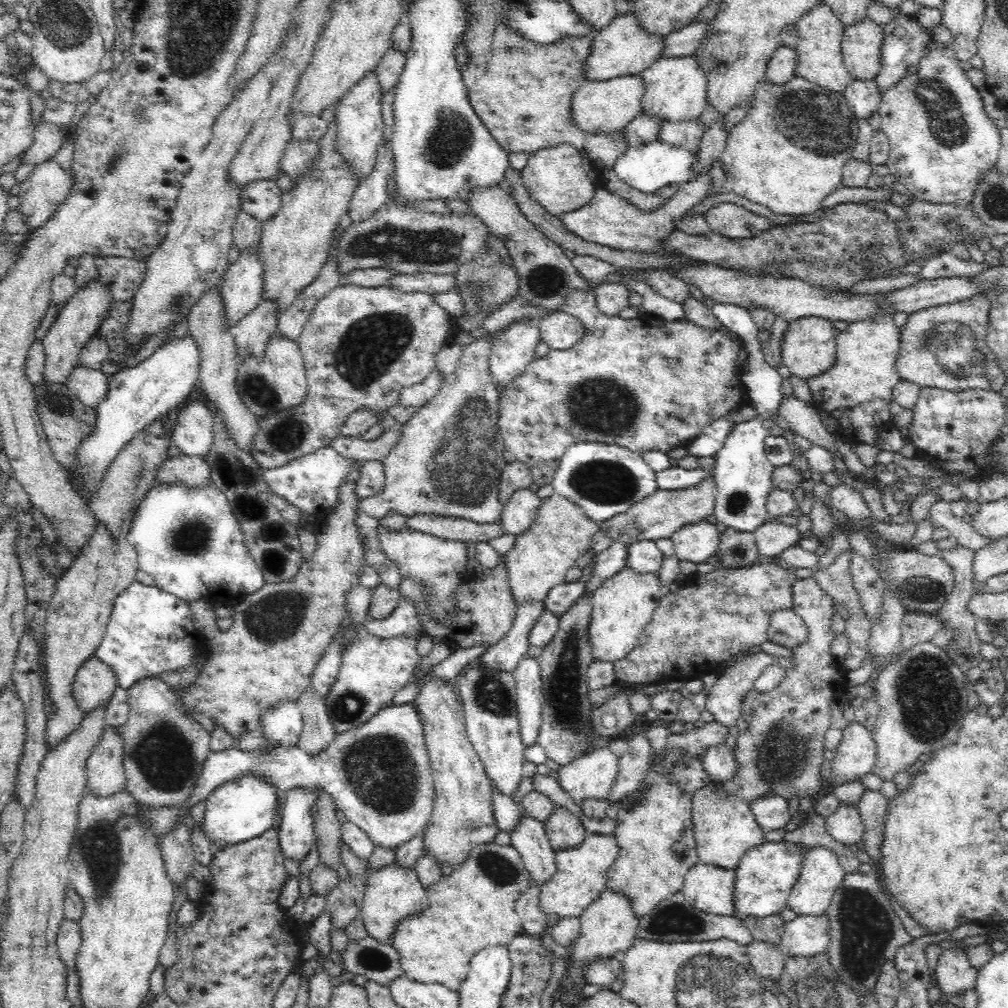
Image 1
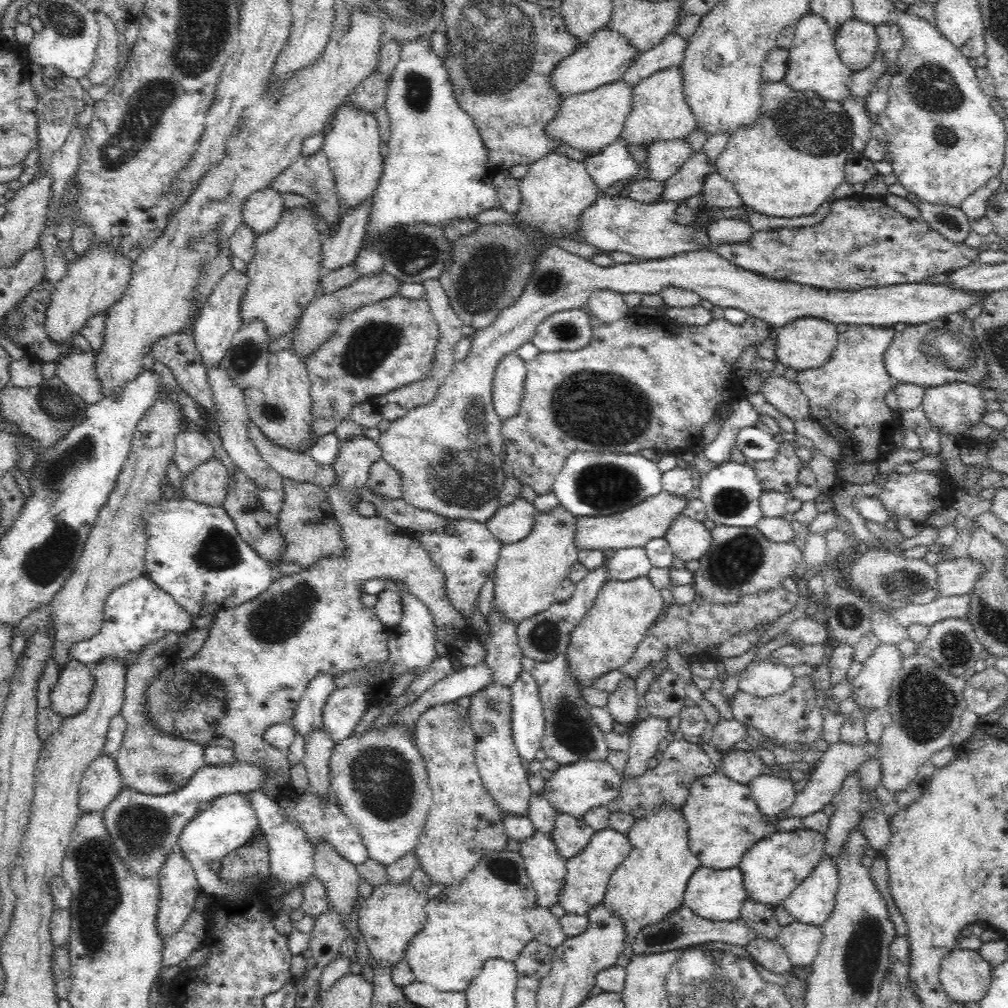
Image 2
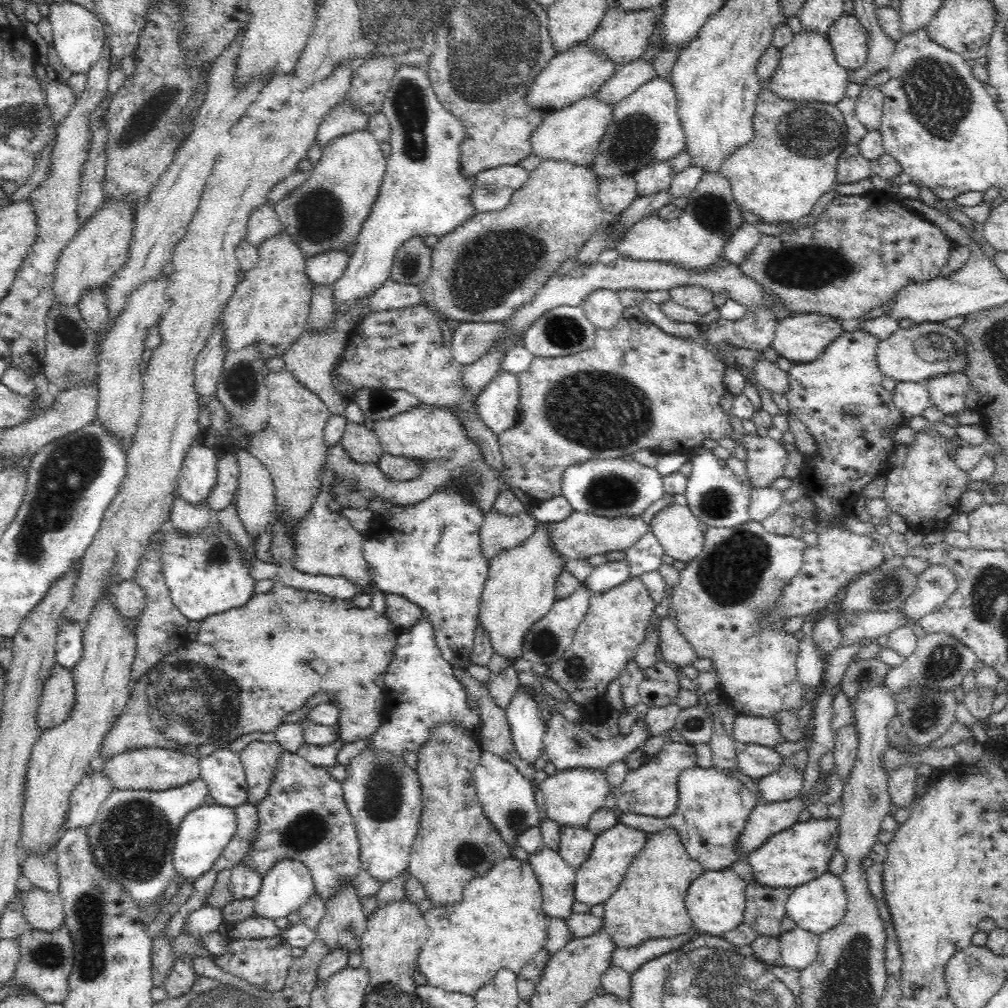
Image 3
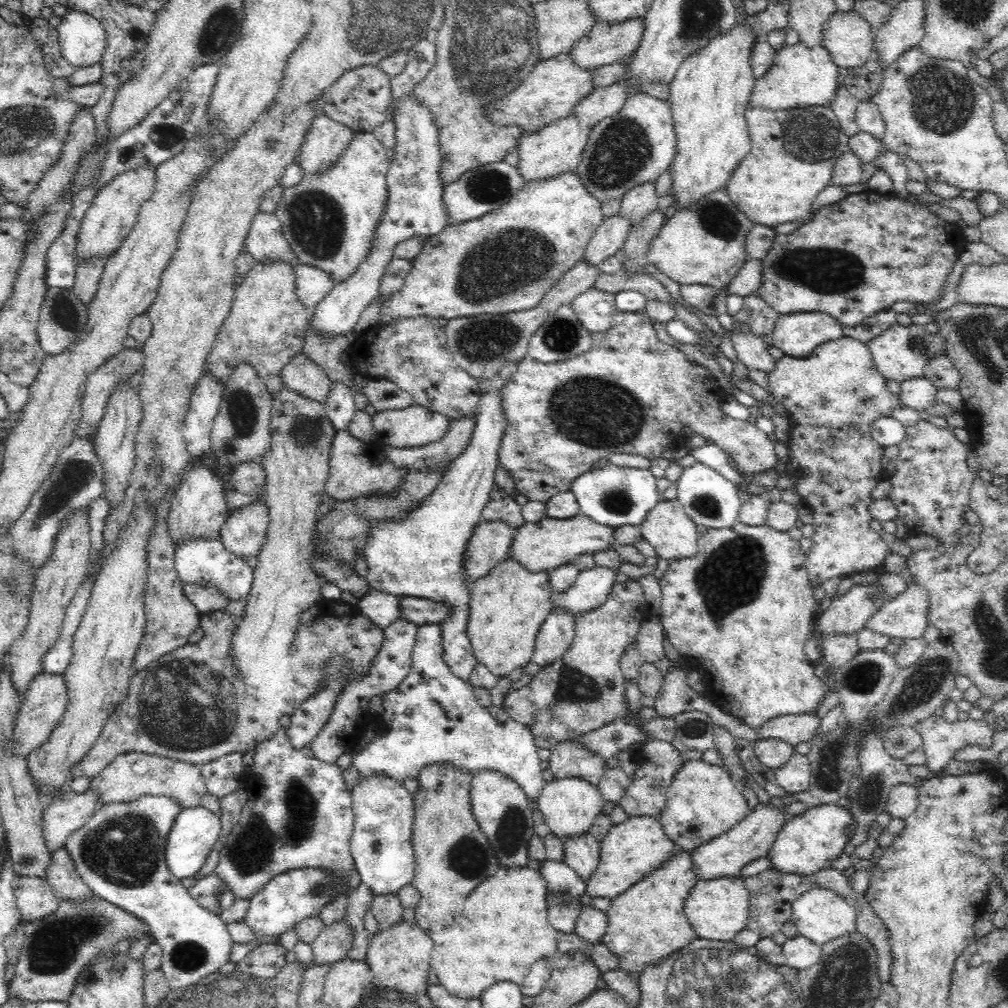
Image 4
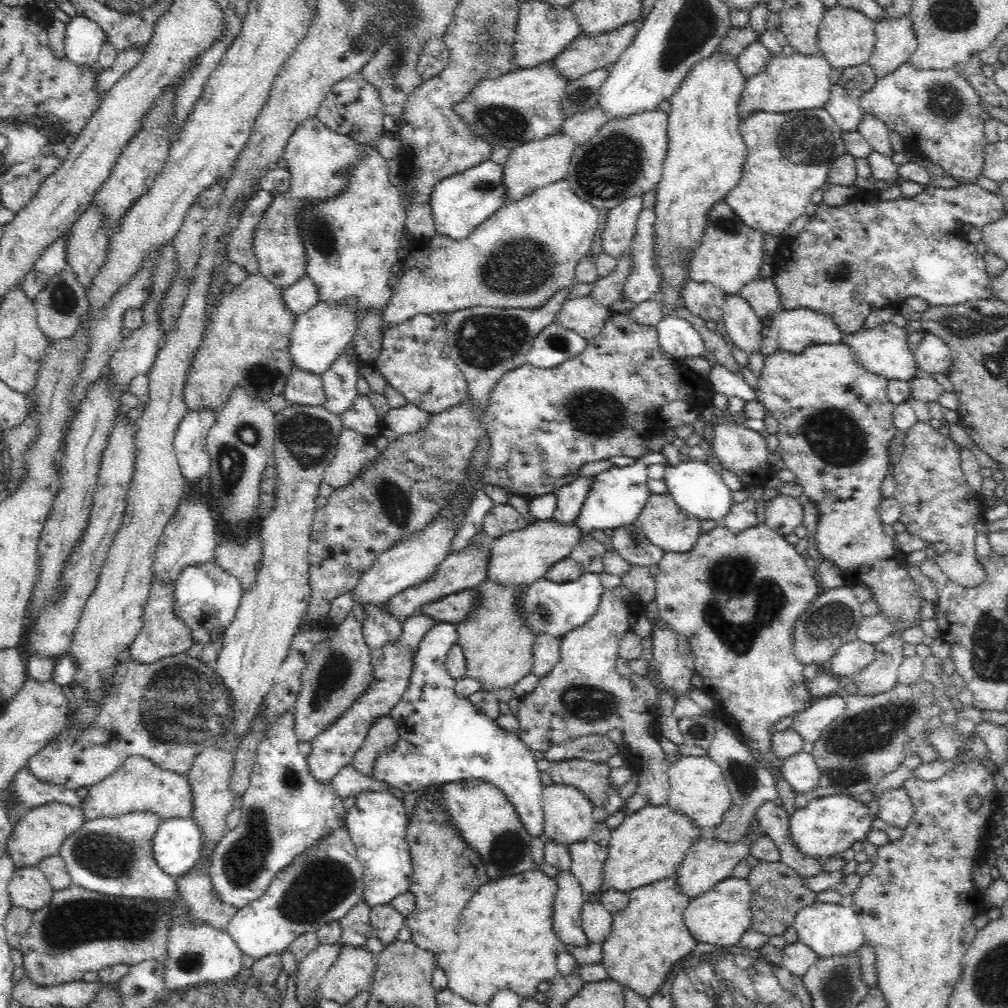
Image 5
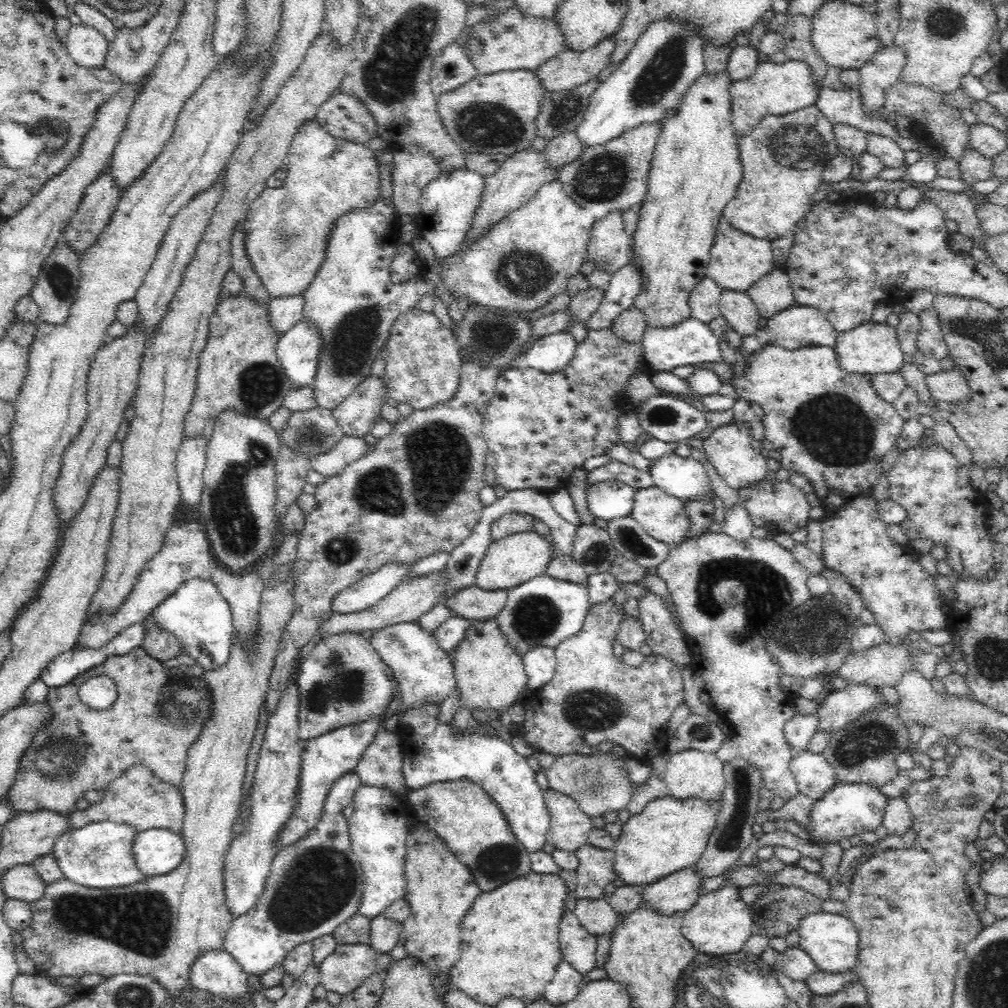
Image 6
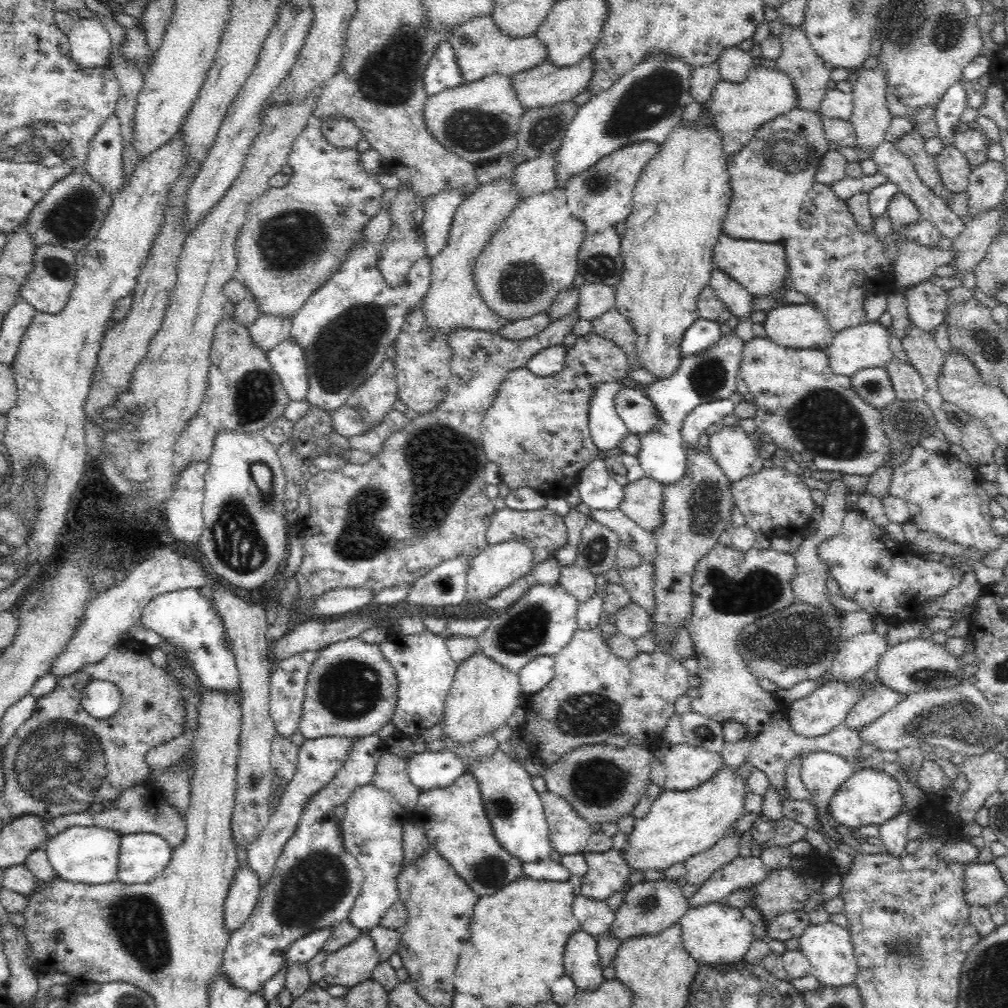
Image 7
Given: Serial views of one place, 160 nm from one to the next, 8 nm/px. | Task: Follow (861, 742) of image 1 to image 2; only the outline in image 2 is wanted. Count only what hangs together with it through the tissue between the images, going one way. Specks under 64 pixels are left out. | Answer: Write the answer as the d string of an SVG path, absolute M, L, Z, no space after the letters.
M842 741L828 746L821 755L819 762L814 766L814 769L812 770L810 777L808 777L808 780L806 780L802 790L795 794L792 806L788 806L786 810L782 810L780 814L774 814L772 817L764 818L768 831L774 832L780 830L780 828L777 829L776 827L779 822L785 818L792 818L793 816L805 817L809 814L822 811L823 806L831 803L831 800L840 789L841 782L844 779L844 776L847 775L848 771L856 768L860 769L860 764L866 762L868 758L874 758L874 756L877 756L878 751L878 745L875 745L872 742L865 747L848 745L847 743L842 743Z

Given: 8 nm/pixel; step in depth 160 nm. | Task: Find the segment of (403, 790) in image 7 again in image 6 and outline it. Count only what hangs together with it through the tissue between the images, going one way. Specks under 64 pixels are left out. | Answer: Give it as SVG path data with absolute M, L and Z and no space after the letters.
M380 728L364 752L358 771L364 784L386 788L399 800L406 800L410 788L403 775L403 752L399 734Z

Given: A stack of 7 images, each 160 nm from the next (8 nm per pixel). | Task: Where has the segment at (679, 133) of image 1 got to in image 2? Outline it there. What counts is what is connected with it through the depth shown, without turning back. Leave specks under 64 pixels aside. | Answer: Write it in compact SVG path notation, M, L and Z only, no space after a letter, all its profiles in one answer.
M685 139L652 143L647 148L648 179L666 182L688 162L691 155L693 152Z

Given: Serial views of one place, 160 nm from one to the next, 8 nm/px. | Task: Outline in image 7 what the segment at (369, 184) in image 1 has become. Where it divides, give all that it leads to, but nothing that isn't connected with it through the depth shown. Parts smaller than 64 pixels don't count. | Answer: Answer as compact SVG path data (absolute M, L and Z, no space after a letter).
M260 315L248 326L248 333L250 333L252 343L264 353L288 339L290 330L290 319L274 317L274 315Z

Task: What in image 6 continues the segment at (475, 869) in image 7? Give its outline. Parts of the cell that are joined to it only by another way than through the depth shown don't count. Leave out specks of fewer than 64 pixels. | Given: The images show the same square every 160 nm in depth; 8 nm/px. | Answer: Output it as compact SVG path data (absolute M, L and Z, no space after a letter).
M460 778L454 782L439 782L424 786L418 790L411 789L407 796L414 812L416 812L416 823L424 824L428 829L434 831L442 841L447 844L451 854L461 863L468 866L476 882L480 882L480 890L496 890L496 886L502 886L504 882L520 878L531 871L529 854L522 843L516 841L504 814L496 801L482 790L475 782L468 778Z

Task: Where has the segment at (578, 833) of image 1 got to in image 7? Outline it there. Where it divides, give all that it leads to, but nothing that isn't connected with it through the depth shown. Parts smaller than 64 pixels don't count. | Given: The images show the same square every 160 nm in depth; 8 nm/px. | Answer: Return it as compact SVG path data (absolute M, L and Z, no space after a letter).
M616 850L586 854L587 873L582 877L581 894L606 902L617 892L625 894L632 886L632 870Z

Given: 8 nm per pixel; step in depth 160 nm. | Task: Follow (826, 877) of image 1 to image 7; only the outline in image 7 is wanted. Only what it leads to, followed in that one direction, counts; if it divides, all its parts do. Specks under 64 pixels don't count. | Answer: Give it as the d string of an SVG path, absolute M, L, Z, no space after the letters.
M832 921L806 927L799 938L799 949L810 961L811 972L822 987L843 987L852 985L858 972L857 960L852 948L851 934L834 925Z

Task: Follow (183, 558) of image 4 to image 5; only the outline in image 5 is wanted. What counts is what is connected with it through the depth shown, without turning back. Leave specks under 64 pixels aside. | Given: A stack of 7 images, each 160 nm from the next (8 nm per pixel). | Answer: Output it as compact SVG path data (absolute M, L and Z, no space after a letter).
M214 562L182 570L173 596L173 608L177 618L188 626L193 643L204 647L211 644L213 638L224 636L228 625L234 621L243 590L234 576L226 574Z

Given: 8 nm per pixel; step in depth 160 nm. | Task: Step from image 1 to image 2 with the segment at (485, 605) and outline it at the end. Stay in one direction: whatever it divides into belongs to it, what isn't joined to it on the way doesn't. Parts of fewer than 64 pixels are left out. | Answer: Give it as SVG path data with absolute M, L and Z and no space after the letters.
M492 614L488 618L488 626L490 626L490 640L484 644L488 654L485 664L492 670L492 682L511 690L523 671L520 666L523 655L517 646L514 632L517 626L512 622L504 622L498 614Z

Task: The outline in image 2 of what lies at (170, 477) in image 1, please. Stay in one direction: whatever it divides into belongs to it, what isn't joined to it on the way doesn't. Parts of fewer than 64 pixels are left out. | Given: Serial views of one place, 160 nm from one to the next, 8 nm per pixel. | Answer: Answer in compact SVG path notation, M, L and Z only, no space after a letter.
M214 456L192 474L181 479L183 479L183 490L190 500L212 507L224 504L229 477L220 458Z

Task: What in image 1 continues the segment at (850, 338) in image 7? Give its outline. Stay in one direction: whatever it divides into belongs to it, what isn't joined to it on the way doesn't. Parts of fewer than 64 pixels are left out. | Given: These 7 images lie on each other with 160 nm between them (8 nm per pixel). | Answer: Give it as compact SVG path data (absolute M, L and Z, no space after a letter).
M981 295L960 302L946 303L940 306L916 310L907 316L906 324L900 328L900 346L896 356L896 371L904 381L916 383L921 388L933 388L960 392L966 389L982 389L1000 391L1004 388L1007 378L996 365L996 358L988 349L986 328L988 326L988 310L991 302Z

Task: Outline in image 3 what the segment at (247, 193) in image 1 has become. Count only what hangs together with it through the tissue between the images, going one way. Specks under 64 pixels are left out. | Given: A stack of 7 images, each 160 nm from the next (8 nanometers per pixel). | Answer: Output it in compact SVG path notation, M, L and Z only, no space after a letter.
M267 202L251 214L248 222L247 241L252 246L258 248L264 241L282 233L279 216Z

